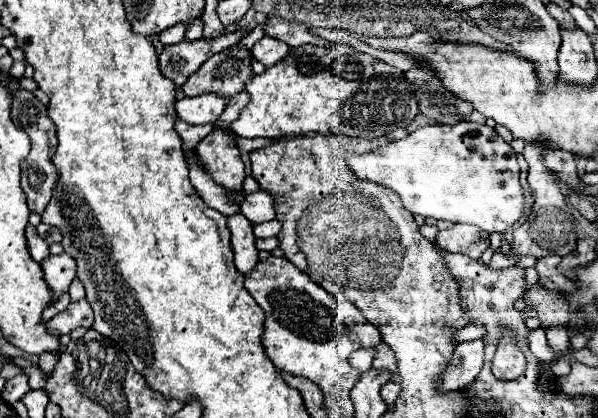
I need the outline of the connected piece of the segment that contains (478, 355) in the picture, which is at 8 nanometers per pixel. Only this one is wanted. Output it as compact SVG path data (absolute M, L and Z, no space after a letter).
M472 340L472 342L462 342L454 348L454 356L444 368L440 376L440 384L436 386L440 394L446 394L450 390L460 390L472 382L484 362L484 342L482 340Z

